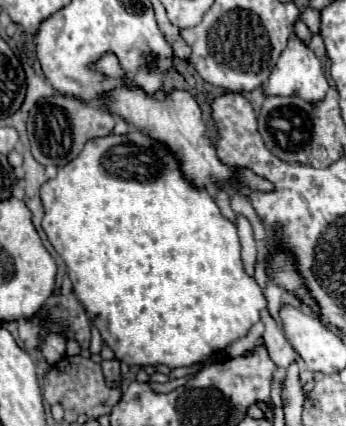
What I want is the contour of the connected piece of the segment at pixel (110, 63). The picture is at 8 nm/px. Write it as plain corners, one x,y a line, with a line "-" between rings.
112,53
104,55
104,57
96,63
96,69
100,69
100,73
104,73
104,75
108,75
108,77
122,77
122,75
124,75
124,71
120,69
120,65
118,65
116,57
112,57

